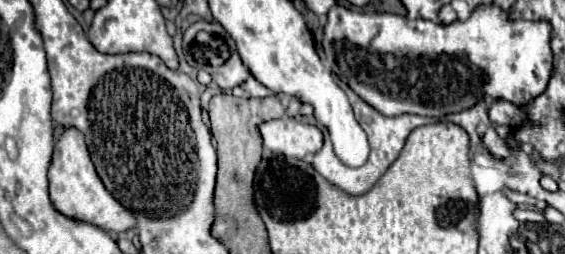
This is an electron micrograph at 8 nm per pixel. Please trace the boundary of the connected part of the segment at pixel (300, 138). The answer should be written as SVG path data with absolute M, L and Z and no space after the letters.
M281 117L267 121L259 127L263 137L263 147L295 159L303 159L311 153L317 153L323 145L323 135L315 125L305 125L293 117Z

